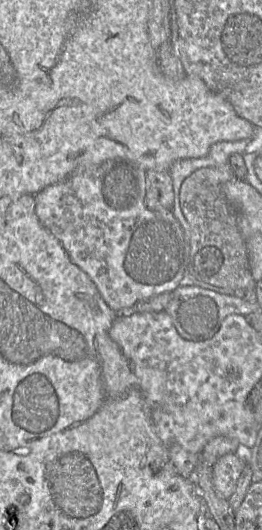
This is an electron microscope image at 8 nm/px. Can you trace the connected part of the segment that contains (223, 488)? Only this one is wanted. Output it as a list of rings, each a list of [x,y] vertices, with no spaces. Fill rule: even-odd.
[[[234,453],[221,456],[213,464],[213,485],[217,493],[226,500],[232,496],[245,463]]]

